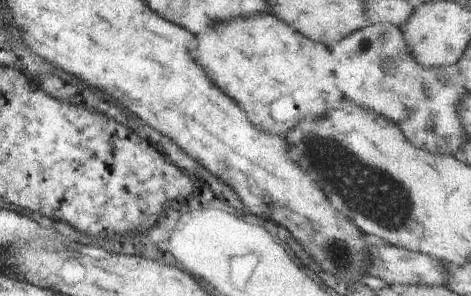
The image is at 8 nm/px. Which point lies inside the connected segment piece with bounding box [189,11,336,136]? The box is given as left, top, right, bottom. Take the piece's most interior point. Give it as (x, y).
(257, 59)

